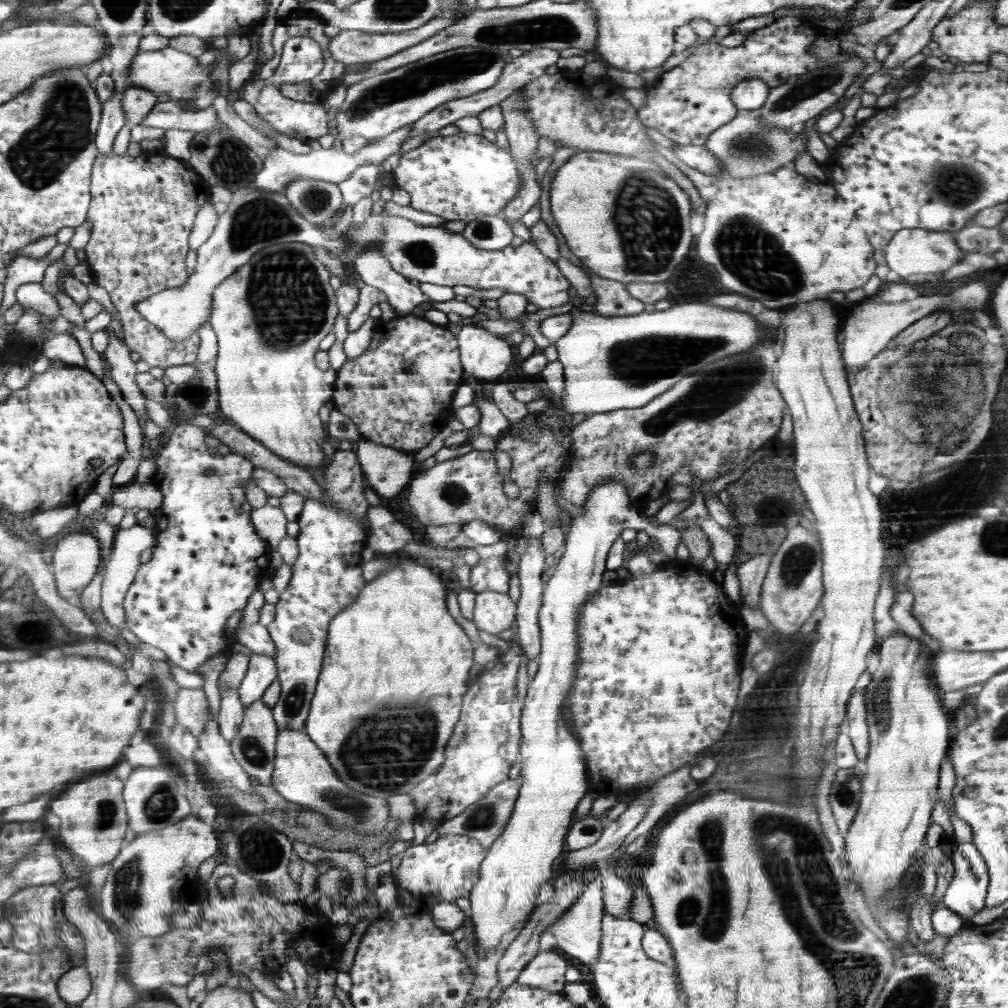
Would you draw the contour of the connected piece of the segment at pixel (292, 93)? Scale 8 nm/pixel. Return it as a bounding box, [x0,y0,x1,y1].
[280,24,347,102]

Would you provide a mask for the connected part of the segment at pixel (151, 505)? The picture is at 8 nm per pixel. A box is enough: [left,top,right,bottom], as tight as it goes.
[111,482,165,511]

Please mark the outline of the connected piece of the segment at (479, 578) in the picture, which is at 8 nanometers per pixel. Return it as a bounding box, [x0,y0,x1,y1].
[470,557,511,594]

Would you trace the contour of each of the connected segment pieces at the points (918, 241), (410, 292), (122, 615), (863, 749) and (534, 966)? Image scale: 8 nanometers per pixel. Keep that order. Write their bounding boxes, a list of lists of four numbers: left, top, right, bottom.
[[884,228,966,282],[354,245,428,316],[103,525,159,634],[840,688,869,761],[517,949,571,993]]

